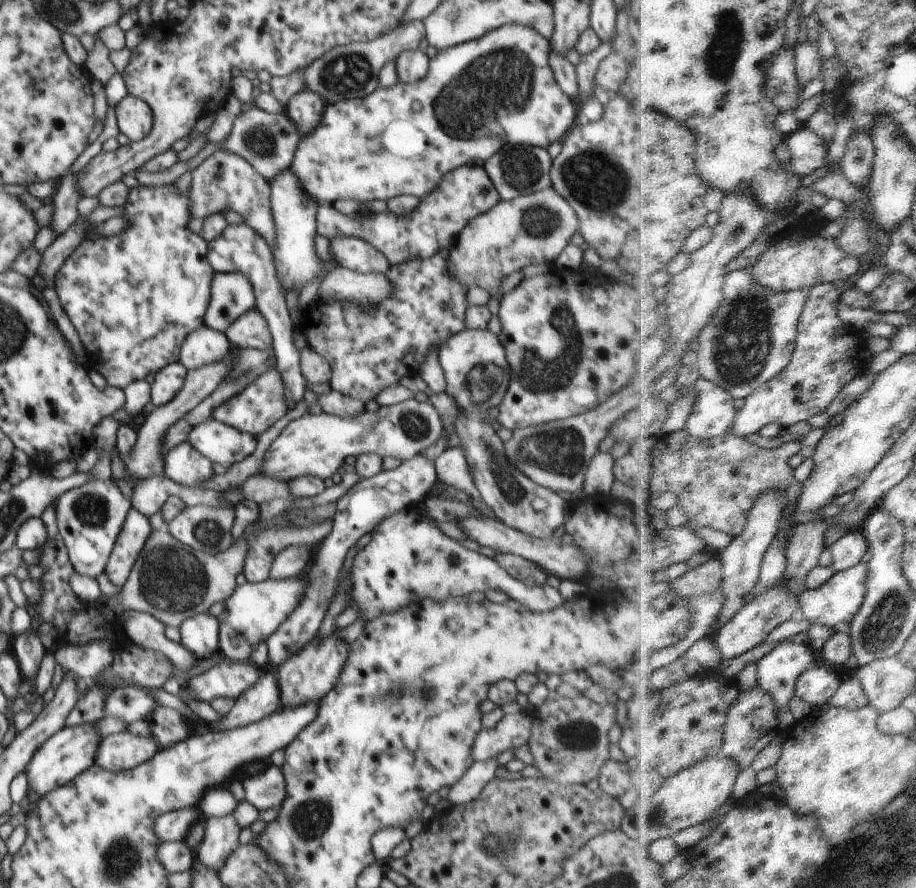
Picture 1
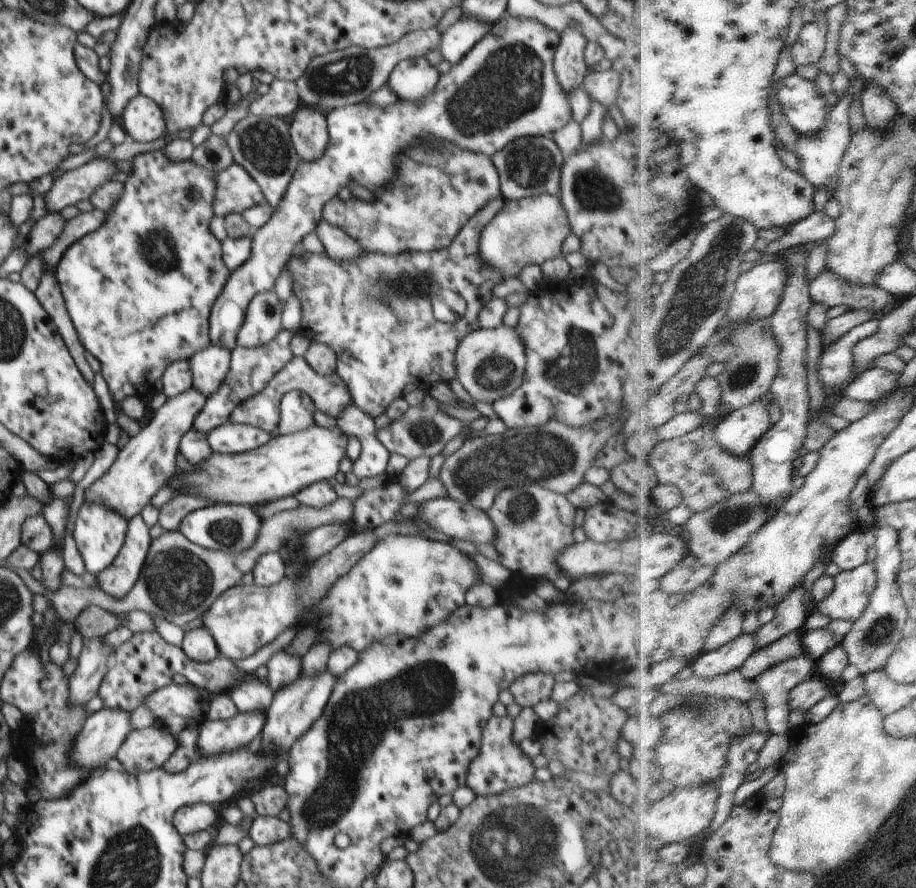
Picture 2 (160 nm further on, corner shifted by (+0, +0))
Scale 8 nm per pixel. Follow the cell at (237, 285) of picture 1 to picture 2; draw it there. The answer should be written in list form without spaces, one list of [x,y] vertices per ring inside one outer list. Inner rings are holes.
[[[505,15],[502,16],[498,22],[493,24],[492,28],[475,44],[475,47],[472,48],[471,51],[467,52],[467,55],[464,56],[458,64],[451,66],[451,70],[448,74],[440,75],[436,88],[420,101],[397,100],[392,106],[388,106],[388,108],[366,108],[366,104],[362,103],[335,108],[326,113],[325,117],[329,128],[329,143],[327,149],[324,154],[314,162],[300,162],[284,193],[284,197],[280,199],[270,220],[254,232],[254,236],[252,236],[253,245],[250,258],[242,264],[242,266],[231,271],[231,275],[228,277],[222,292],[218,295],[216,302],[211,308],[211,315],[209,318],[209,337],[211,344],[223,346],[230,352],[233,348],[236,348],[236,345],[238,345],[238,330],[240,330],[240,325],[244,322],[249,302],[259,292],[273,290],[278,277],[287,266],[289,258],[300,247],[302,238],[310,234],[312,230],[315,230],[315,227],[317,227],[318,223],[322,220],[323,206],[338,194],[340,188],[344,186],[348,187],[350,180],[355,180],[372,192],[375,192],[376,188],[379,189],[382,188],[384,184],[388,184],[388,182],[392,180],[392,176],[394,176],[394,160],[396,160],[398,152],[400,152],[402,148],[414,144],[416,138],[430,138],[430,132],[432,132],[434,138],[442,138],[442,140],[456,143],[458,147],[462,146],[462,148],[474,151],[475,153],[482,152],[482,154],[491,157],[495,155],[498,150],[502,150],[508,142],[512,142],[512,140],[516,140],[516,138],[520,138],[520,136],[552,136],[553,132],[556,132],[556,130],[568,124],[568,122],[572,120],[569,97],[564,92],[562,85],[558,82],[553,67],[555,52],[560,41],[560,33],[548,28],[540,21]],[[514,44],[524,44],[524,46],[528,46],[530,50],[534,50],[534,54],[536,54],[536,56],[542,60],[542,64],[544,64],[544,86],[542,86],[540,102],[538,102],[532,110],[528,110],[526,114],[522,114],[522,116],[518,116],[516,120],[512,120],[506,128],[496,128],[496,130],[480,132],[480,134],[474,134],[474,136],[462,134],[462,132],[456,128],[452,114],[448,112],[448,104],[450,104],[452,96],[454,96],[462,86],[466,86],[466,82],[472,80],[476,72],[484,70],[486,60],[488,60],[496,50],[502,50],[502,48],[514,46]]]

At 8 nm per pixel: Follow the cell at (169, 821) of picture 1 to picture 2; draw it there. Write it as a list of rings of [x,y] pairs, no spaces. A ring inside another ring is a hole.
[[[196,803],[180,807],[173,818],[176,830],[185,837],[187,834],[212,830],[216,812],[208,803]]]

